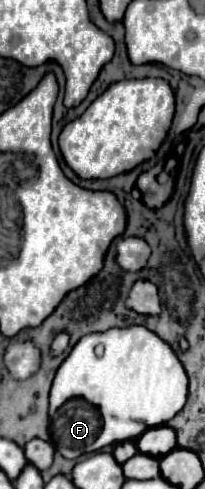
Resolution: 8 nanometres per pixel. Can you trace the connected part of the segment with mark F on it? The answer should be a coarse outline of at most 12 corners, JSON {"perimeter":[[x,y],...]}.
{"perimeter":[[144,325],[90,333],[50,389],[68,457],[184,407],[188,375]]}

